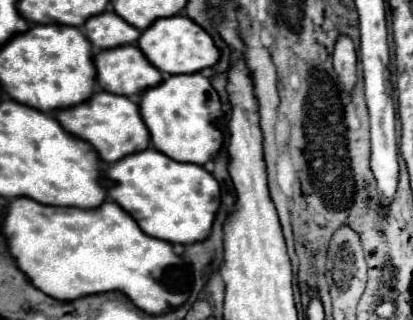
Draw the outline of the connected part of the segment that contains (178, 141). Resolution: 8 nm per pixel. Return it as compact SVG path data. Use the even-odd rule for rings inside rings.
M201 73L171 75L159 85L149 87L141 93L139 111L151 133L151 145L175 161L203 165L213 159L223 145L223 133L213 125L215 119L223 115L221 101L209 79Z

